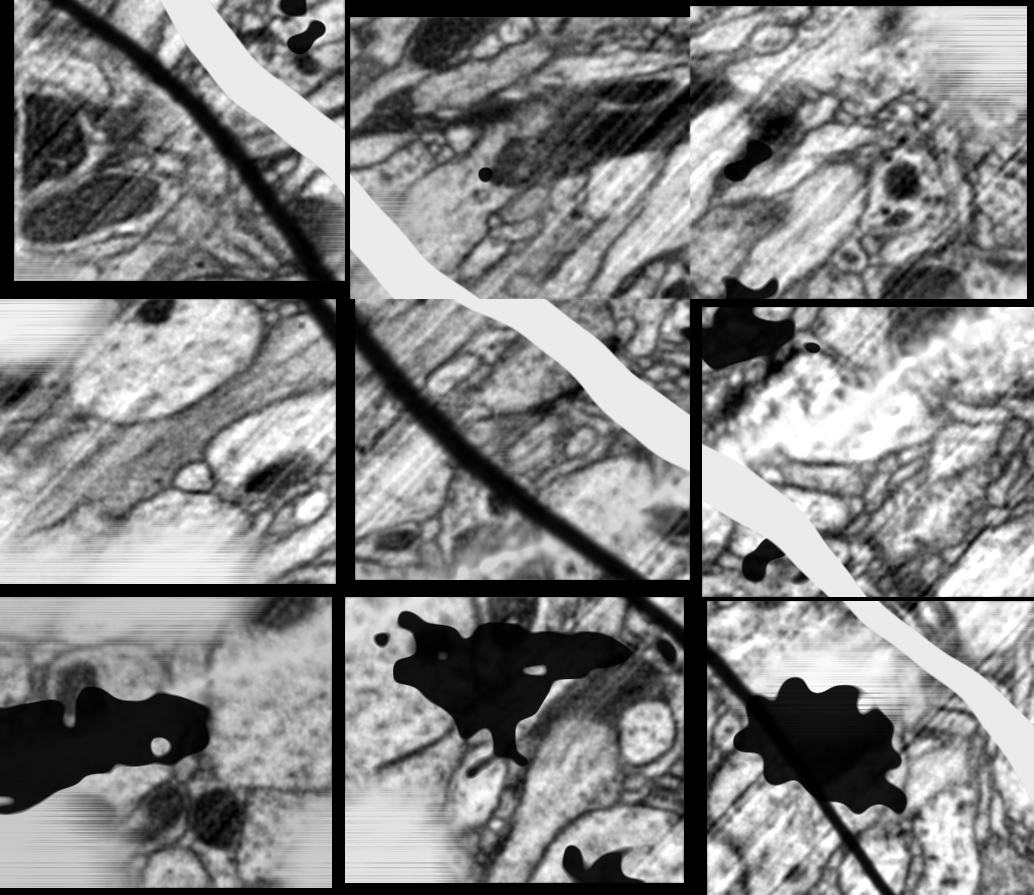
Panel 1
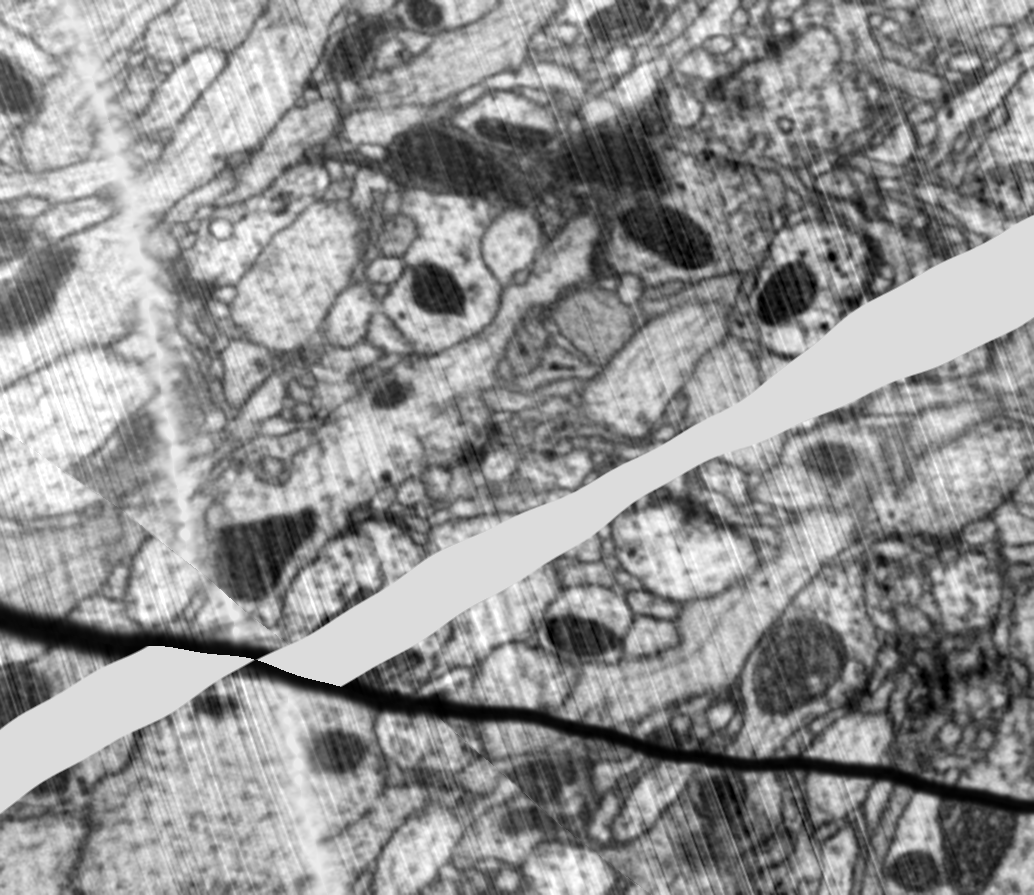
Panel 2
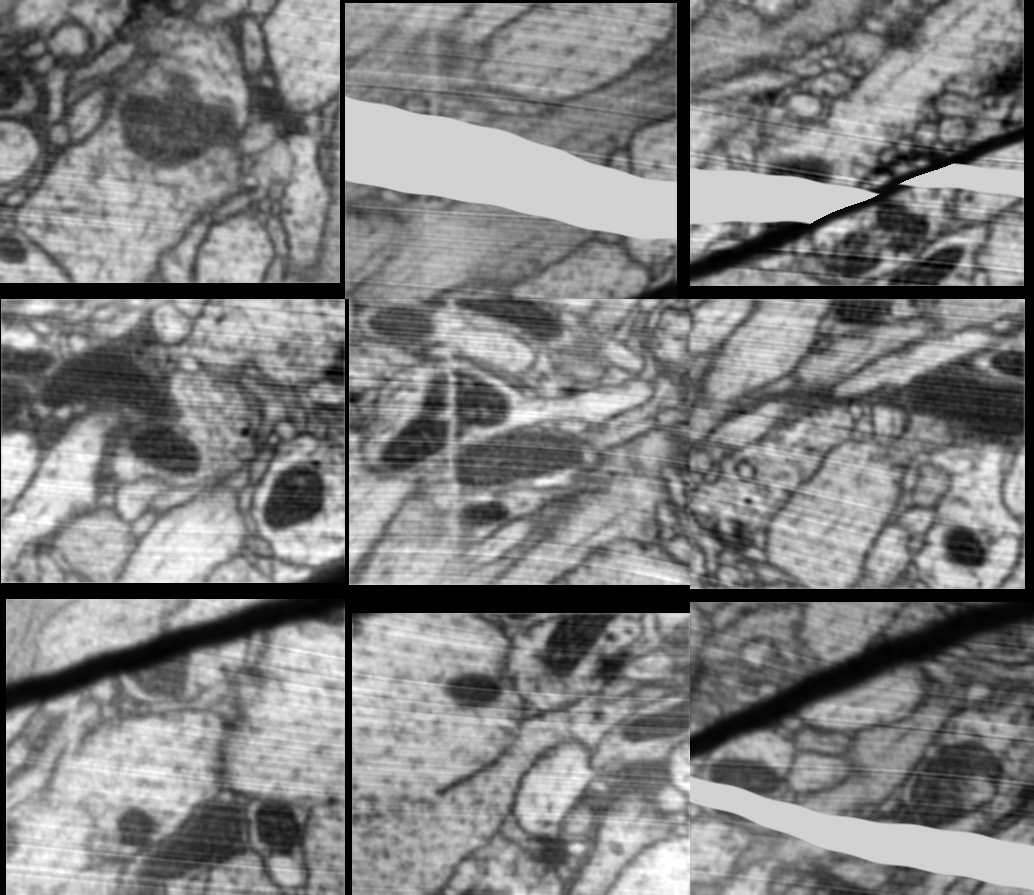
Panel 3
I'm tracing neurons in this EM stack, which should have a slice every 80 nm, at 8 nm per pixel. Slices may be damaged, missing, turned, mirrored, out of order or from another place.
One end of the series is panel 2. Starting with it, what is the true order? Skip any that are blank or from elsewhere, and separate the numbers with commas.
2, 3, 1

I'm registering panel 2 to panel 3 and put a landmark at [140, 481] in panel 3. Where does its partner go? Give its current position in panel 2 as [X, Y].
[648, 266]

